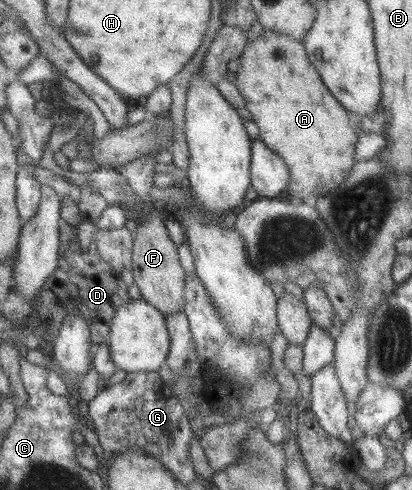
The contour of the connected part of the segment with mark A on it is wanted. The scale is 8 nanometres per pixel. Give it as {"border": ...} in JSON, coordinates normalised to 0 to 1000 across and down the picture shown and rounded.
{"border":[[[636,61],[626,76],[592,94],[580,112],[568,169],[578,190],[592,200],[592,218],[602,224],[609,247],[626,261],[629,284],[675,314],[699,343],[699,382],[689,404],[738,408],[757,394],[767,402],[786,400],[835,371],[859,337],[867,276],[850,259],[840,222],[801,192],[772,147],[752,131],[731,84],[704,73],[672,71],[665,63]]]}

